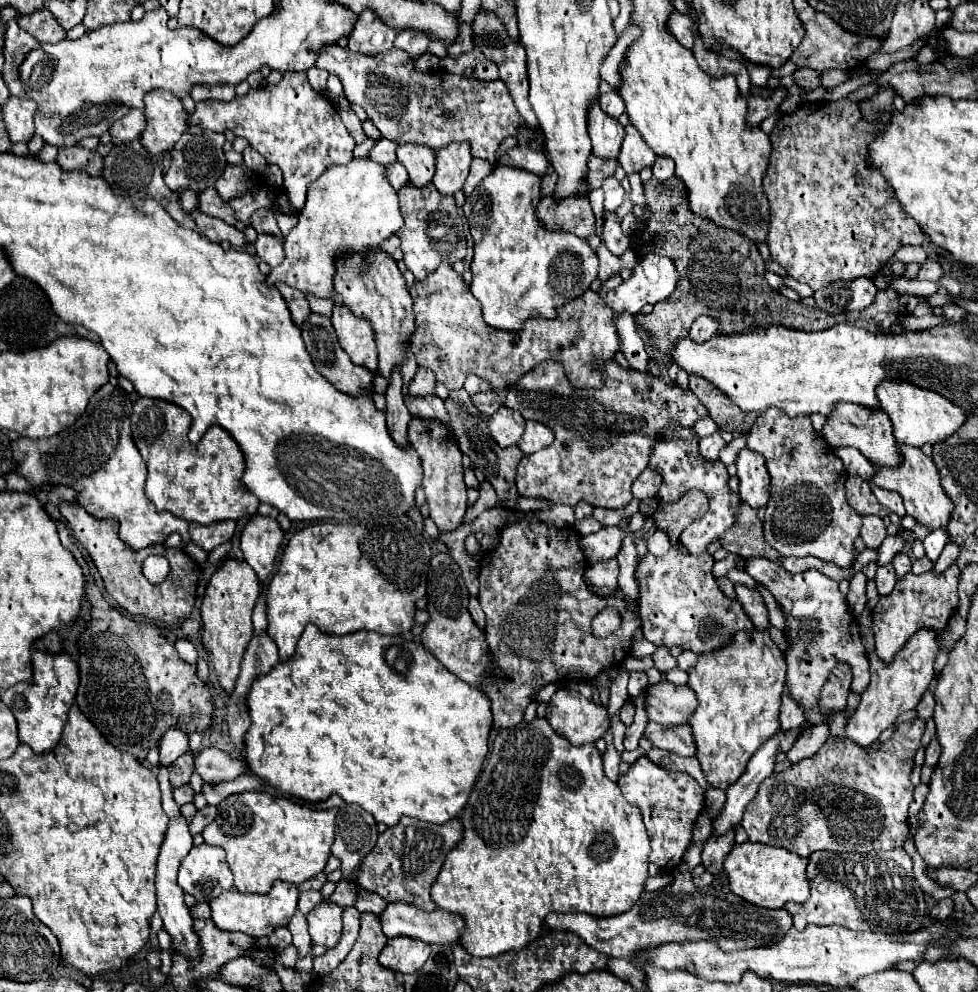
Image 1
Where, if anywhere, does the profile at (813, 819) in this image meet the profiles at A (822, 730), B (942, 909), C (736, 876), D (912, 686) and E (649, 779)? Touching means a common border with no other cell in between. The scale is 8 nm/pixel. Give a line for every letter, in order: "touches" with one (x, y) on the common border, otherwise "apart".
A: touches (815, 753)
B: apart
C: touches (780, 847)
D: touches (854, 743)
E: apart

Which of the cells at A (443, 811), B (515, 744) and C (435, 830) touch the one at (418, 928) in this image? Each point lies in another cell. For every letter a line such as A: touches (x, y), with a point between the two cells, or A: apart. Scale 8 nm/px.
A: apart
B: touches (460, 915)
C: touches (413, 905)

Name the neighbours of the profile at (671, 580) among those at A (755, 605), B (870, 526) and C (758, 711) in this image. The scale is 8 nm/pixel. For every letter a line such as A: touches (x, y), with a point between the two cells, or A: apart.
A: touches (744, 612)
B: apart
C: touches (728, 642)

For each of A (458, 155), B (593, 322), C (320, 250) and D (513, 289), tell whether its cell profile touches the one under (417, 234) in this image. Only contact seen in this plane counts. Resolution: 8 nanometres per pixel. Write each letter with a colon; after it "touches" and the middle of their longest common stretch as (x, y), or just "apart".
A: touches (440, 191)
B: touches (433, 271)
C: touches (401, 212)
D: touches (464, 217)

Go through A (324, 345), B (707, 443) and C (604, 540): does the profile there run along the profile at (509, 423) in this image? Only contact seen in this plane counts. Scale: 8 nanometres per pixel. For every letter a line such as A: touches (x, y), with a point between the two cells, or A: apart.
A: apart
B: apart
C: apart

